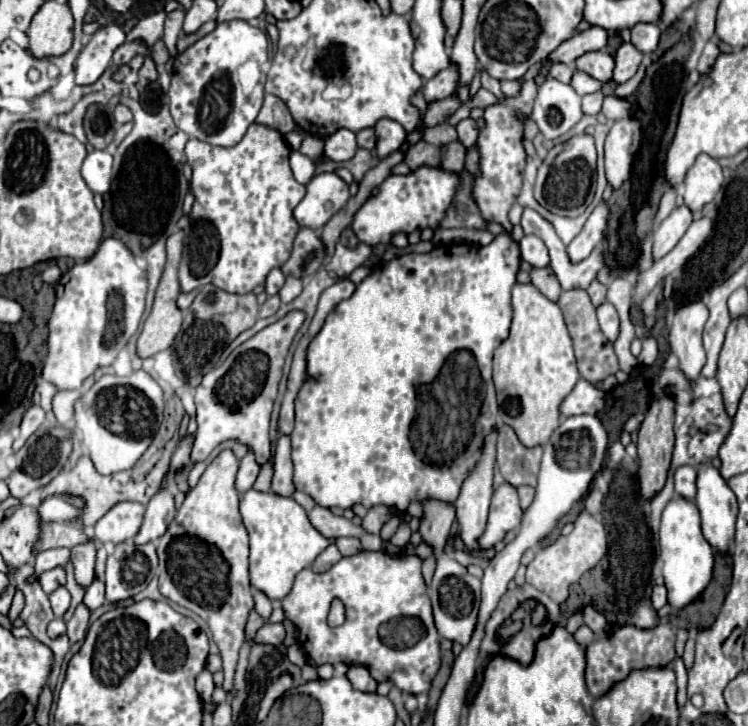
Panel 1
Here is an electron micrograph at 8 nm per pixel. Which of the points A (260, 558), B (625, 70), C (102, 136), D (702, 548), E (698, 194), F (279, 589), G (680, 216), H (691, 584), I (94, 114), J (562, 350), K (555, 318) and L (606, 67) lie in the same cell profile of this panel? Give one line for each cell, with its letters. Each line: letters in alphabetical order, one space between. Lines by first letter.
A F
B
C I
D H
E
G
J K
L

